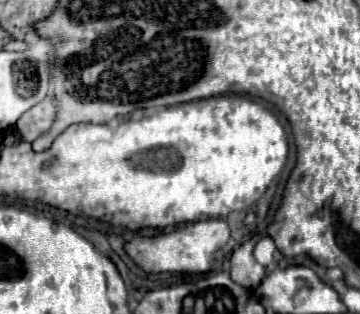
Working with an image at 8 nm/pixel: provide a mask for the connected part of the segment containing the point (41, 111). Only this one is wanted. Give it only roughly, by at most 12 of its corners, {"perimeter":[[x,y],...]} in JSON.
{"perimeter":[[52,97],[34,105],[16,123],[24,141],[32,143],[50,129],[56,113]]}

